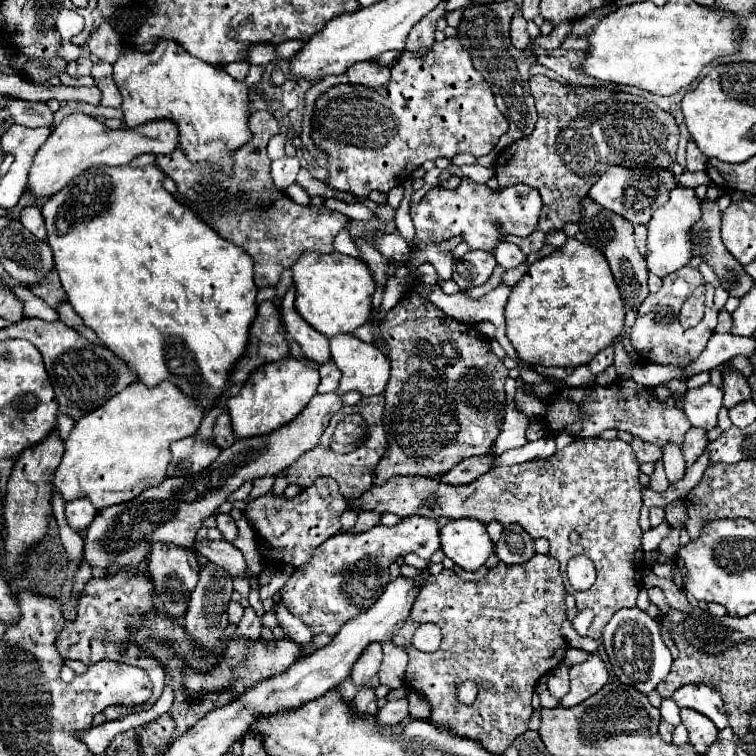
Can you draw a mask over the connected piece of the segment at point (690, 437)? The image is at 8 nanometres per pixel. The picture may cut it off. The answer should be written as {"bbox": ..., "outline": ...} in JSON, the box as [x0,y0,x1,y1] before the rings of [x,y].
{"bbox":[682,429,706,465],"outline":[[[690,429],[682,441],[682,455],[684,455],[684,461],[686,465],[692,465],[696,463],[696,459],[704,453],[706,449],[706,431],[704,429]]]}

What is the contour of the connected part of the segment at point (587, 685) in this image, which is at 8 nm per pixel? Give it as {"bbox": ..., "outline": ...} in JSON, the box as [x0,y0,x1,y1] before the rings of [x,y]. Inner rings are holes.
{"bbox":[562,653,610,707],"outline":[[[590,653],[586,661],[576,663],[570,667],[570,691],[566,697],[562,697],[562,707],[574,707],[582,703],[584,699],[598,693],[604,683],[608,681],[610,673],[606,663],[598,653]]]}

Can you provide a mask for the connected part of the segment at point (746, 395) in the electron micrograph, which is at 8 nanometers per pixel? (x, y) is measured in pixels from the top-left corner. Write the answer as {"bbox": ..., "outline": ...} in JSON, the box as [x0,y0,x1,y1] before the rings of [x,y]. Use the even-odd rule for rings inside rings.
{"bbox":[722,371,752,409],"outline":[[[730,371],[724,375],[722,381],[722,391],[724,391],[724,407],[732,409],[734,405],[752,401],[752,391],[746,385],[746,379],[738,371]]]}

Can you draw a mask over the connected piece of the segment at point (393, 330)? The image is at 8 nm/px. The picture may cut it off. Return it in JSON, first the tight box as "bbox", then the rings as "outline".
{"bbox":[374,287,510,485],"outline":[[[410,287],[408,293],[402,295],[402,299],[398,301],[398,305],[394,309],[390,309],[390,313],[386,315],[386,319],[382,321],[382,337],[386,339],[388,347],[390,347],[390,365],[392,365],[392,377],[386,385],[386,407],[384,407],[384,431],[388,435],[388,439],[394,439],[388,447],[386,447],[386,453],[382,457],[382,461],[378,463],[376,467],[376,473],[374,473],[374,483],[376,485],[382,485],[384,481],[388,481],[390,477],[394,475],[420,475],[420,477],[434,477],[438,473],[446,473],[450,471],[458,461],[466,459],[466,457],[472,457],[472,455],[492,455],[492,447],[494,447],[494,441],[496,437],[500,435],[500,429],[498,429],[498,411],[504,407],[504,401],[506,401],[506,395],[504,395],[504,383],[506,379],[510,377],[508,375],[508,369],[504,367],[504,363],[492,353],[490,349],[490,343],[484,335],[480,335],[480,331],[470,323],[464,323],[464,321],[458,321],[450,315],[446,315],[442,309],[438,309],[432,301],[428,301],[426,297],[422,297],[416,287]]]}

